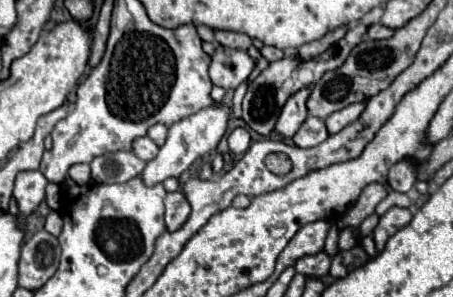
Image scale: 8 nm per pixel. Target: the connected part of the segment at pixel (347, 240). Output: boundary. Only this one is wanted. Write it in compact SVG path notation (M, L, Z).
M346 226L346 228L342 228L342 230L340 230L338 248L340 248L340 250L348 250L348 248L352 248L352 246L356 246L356 238L354 238L352 228L350 228L350 226Z

